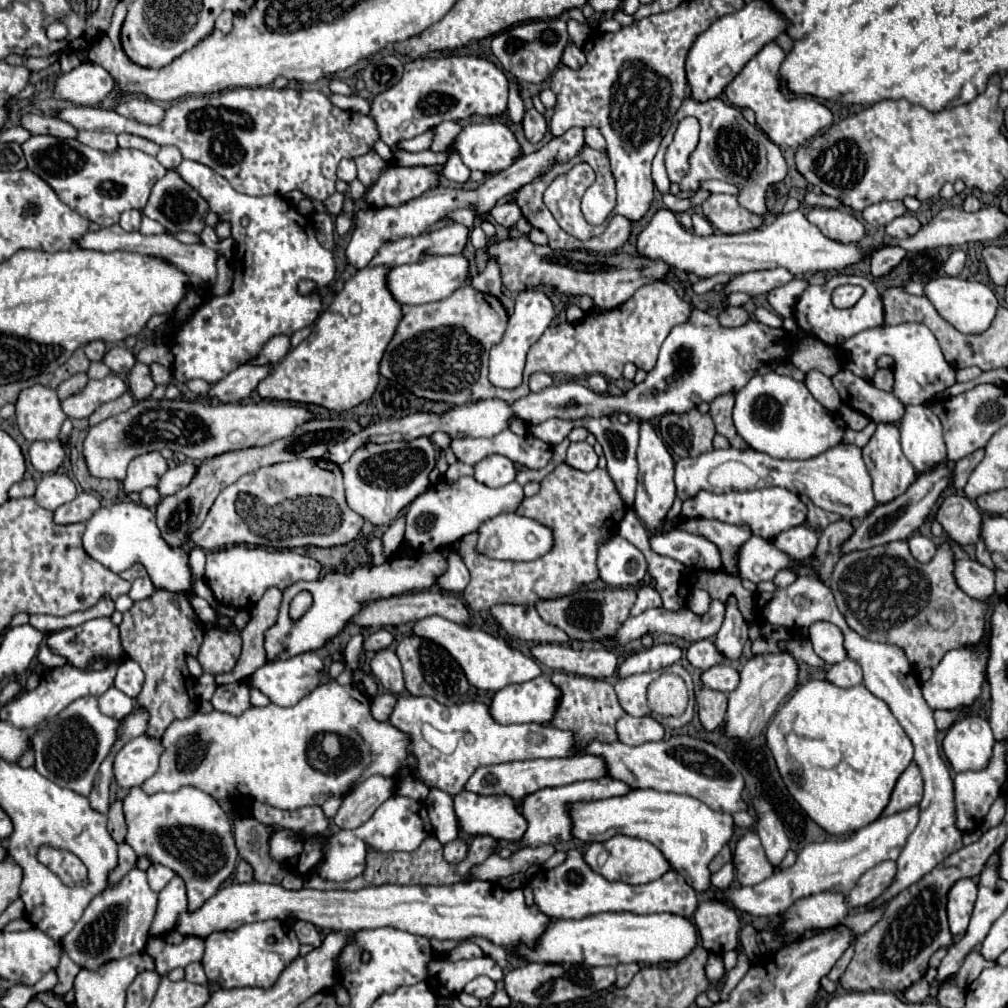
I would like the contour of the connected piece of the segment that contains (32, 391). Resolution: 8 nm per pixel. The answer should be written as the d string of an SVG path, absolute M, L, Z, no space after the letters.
M32 386L20 392L16 402L18 428L26 440L58 440L60 426L66 420L60 400L46 386Z

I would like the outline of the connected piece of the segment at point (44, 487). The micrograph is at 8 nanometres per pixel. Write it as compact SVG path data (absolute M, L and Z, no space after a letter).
M46 474L36 488L36 502L46 510L56 510L58 506L76 498L76 486L66 474Z

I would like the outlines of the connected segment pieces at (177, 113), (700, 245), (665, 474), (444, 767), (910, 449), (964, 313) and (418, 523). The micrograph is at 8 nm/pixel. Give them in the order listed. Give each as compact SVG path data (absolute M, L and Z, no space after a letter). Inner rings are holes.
M234 88L210 96L188 96L178 100L166 110L166 118L158 126L142 126L130 118L122 118L114 110L102 110L92 106L68 106L58 110L56 116L78 130L96 130L96 132L112 132L112 134L136 134L148 138L160 146L172 144L178 146L186 160L200 162L220 176L224 176L234 190L250 194L250 196L284 196L290 190L304 192L310 200L326 200L336 192L336 168L342 158L358 158L368 154L374 144L380 140L378 126L374 118L362 116L356 112L346 112L336 108L326 94L318 90L292 90L282 88Z
M660 208L650 224L638 236L638 254L648 258L662 258L672 268L694 272L700 278L710 278L714 274L744 274L754 270L786 268L794 276L804 276L818 270L842 270L864 258L864 250L858 244L842 244L826 238L814 224L810 224L802 210L776 216L766 226L742 232L742 234L710 234L696 236L680 226L674 212Z
M648 420L640 422L638 464L640 464L640 472L638 472L638 490L636 490L636 500L634 500L634 512L638 514L638 518L644 522L644 526L648 530L658 530L658 526L666 518L666 514L674 502L674 496L676 496L674 460L666 448L666 444L662 442L662 438L656 434L652 422L648 422Z
M410 694L398 696L398 704L390 716L390 722L398 726L402 732L412 734L410 752L418 758L418 778L426 786L434 786L446 790L448 794L458 794L464 790L468 778L480 768L490 764L514 762L514 760L532 760L532 758L564 758L572 754L574 736L564 730L554 730L552 726L542 724L498 724L486 704L482 702L464 702L454 706L442 706L434 698L416 698ZM422 724L432 724L438 730L450 732L460 730L464 736L458 742L456 752L444 756L438 750L430 750L430 744L422 738Z
M926 404L906 406L900 420L900 442L904 456L916 472L932 470L938 462L946 460L942 424Z
M952 276L934 278L924 284L924 294L934 304L938 314L962 334L978 334L986 330L986 326L990 326L990 322L994 320L994 314L998 308L998 300L994 292L986 284L974 282L974 280L962 280L962 278L952 278Z
M462 476L454 482L442 480L430 486L406 508L404 542L410 544L416 552L432 552L452 546L462 536L478 530L486 520L504 512L516 512L522 500L524 492L518 482L510 482L500 488L490 488L486 484L476 482L472 476Z

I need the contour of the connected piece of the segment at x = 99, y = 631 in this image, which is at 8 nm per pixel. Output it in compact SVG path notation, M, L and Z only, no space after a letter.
M106 616L88 620L88 622L84 622L80 626L74 626L74 628L64 628L64 630L52 632L46 638L46 646L54 654L66 658L66 662L70 666L78 668L78 670L88 670L88 668L102 670L102 668L108 666L108 662L122 662L126 658L126 652L124 652L122 642L120 642L118 626L110 618L106 618Z

